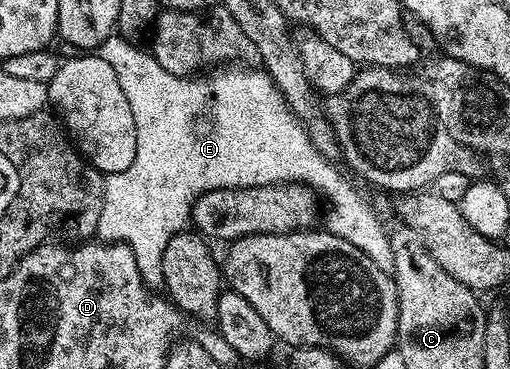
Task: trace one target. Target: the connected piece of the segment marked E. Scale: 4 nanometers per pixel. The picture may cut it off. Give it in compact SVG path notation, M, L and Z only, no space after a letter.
M134 41L119 42L115 52L104 51L102 58L105 64L113 68L113 72L117 72L121 92L125 92L125 100L129 100L129 112L133 112L133 124L137 128L137 156L133 156L133 164L129 164L125 172L106 175L97 234L102 241L124 242L130 248L137 260L141 280L148 288L162 287L163 273L159 267L159 257L165 256L165 244L169 244L175 234L188 229L191 205L206 190L278 186L289 182L309 186L322 197L324 194L335 205L333 232L373 260L377 268L393 271L391 238L383 231L374 210L335 171L334 163L320 160L318 155L313 154L311 141L302 129L295 130L297 119L288 110L279 89L271 83L266 72L259 68L223 68L210 76L178 78L165 72L165 68L154 65L145 54L143 58L142 52L135 50Z

